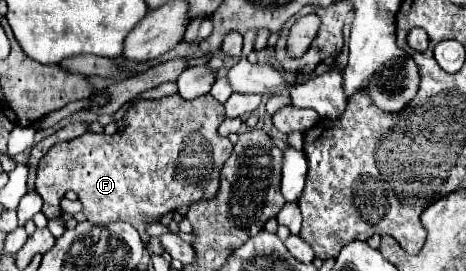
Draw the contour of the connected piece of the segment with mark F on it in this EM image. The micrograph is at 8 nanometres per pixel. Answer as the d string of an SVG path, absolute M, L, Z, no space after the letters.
M172 94L160 100L140 100L134 104L124 120L126 130L122 134L82 134L70 142L58 142L48 150L48 154L38 162L36 172L36 192L42 196L44 206L42 212L48 218L61 215L60 198L68 190L74 190L84 206L84 214L92 224L108 224L114 220L130 222L142 234L144 244L151 241L146 236L144 226L146 220L158 218L188 208L200 200L214 198L220 188L220 170L224 162L230 158L234 144L228 138L218 136L218 126L226 118L224 106L214 100L210 94L200 96L196 100L184 100L180 94Z

